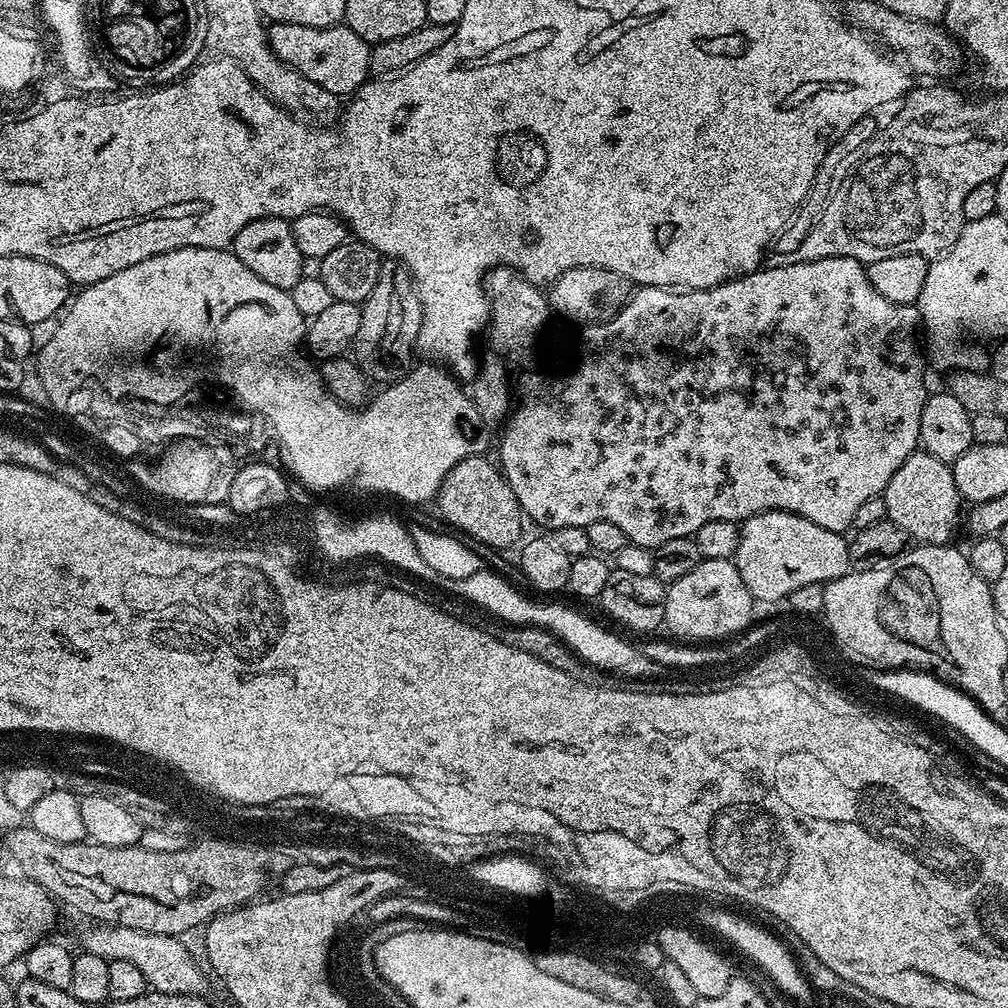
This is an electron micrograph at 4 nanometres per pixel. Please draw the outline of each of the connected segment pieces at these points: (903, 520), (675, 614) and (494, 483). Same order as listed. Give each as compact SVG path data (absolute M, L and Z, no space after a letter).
M912 452L910 458L906 458L906 462L894 470L894 478L890 478L882 495L888 511L887 519L902 526L902 530L906 530L909 537L920 544L948 544L956 527L959 524L961 527L962 501L958 486L954 486L951 467L928 452Z
M701 559L690 574L683 578L678 578L673 584L667 585L664 593L664 624L676 636L681 636L684 640L714 640L710 642L720 642L723 636L735 637L743 633L743 628L752 620L752 607L754 601L746 582L738 574L735 563L732 560L705 560Z
M481 454L458 462L458 466L454 466L450 474L446 474L439 492L436 493L434 504L435 507L440 507L440 516L446 523L453 524L457 528L455 531L465 537L473 536L477 545L508 548L519 538L526 520L503 471L493 461L492 465L488 458Z

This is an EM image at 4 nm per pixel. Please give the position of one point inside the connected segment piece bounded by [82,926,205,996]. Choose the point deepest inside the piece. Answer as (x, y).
(164, 961)

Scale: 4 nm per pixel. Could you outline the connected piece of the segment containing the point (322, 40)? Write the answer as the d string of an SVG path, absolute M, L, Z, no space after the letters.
M273 23L268 28L268 45L282 62L341 98L351 97L370 76L370 46L343 23L330 28Z

